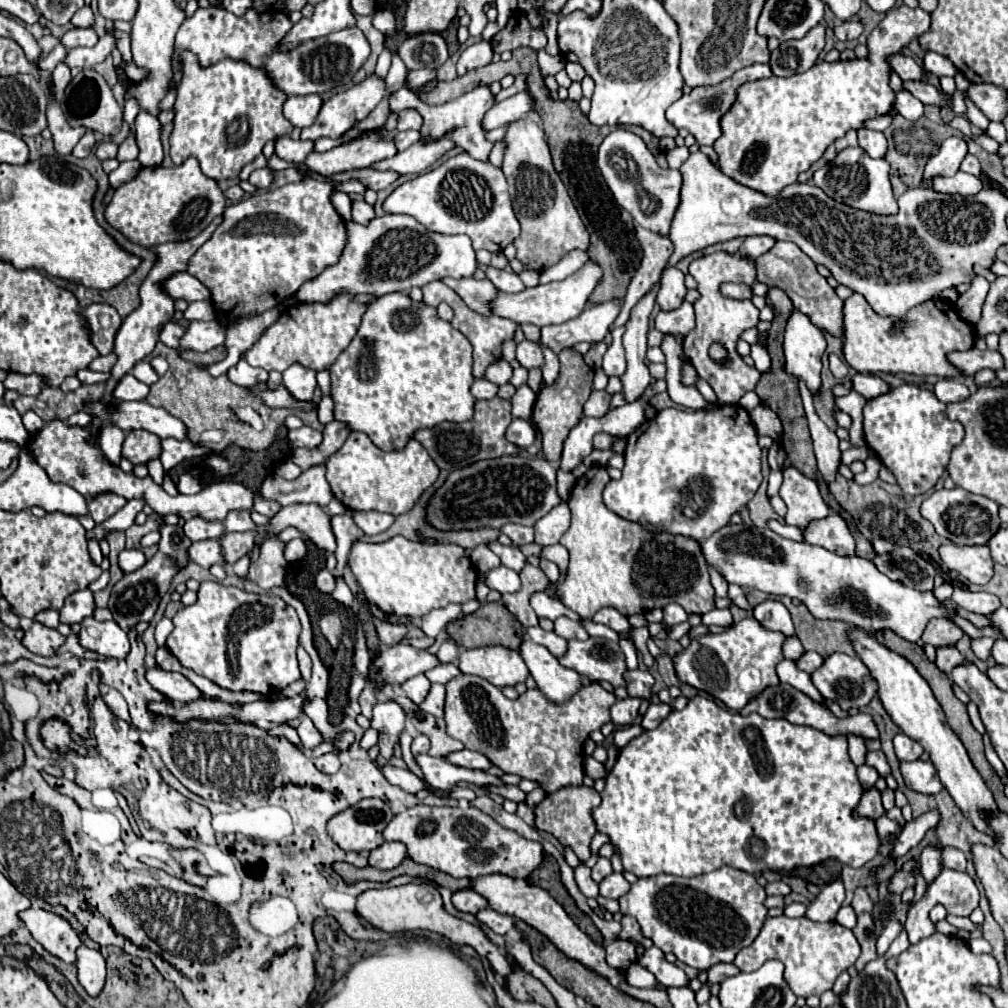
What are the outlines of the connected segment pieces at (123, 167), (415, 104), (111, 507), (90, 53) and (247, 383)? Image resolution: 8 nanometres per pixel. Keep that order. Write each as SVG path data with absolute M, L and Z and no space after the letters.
M124 161L124 163L120 163L120 167L108 175L110 185L116 189L116 187L124 185L126 181L134 179L134 177L136 177L136 173L140 171L140 167L142 167L142 165L140 165L138 161Z
M402 87L402 89L398 89L396 93L390 95L390 103L392 105L412 107L412 109L416 109L422 115L424 123L422 123L420 135L424 139L428 139L428 137L432 137L432 139L446 137L446 139L454 141L456 147L468 151L474 159L480 159L480 161L488 159L492 143L486 139L486 129L482 127L482 119L486 115L486 111L494 105L494 97L492 97L492 93L490 93L488 87L476 87L474 91L468 91L466 95L460 95L458 99L454 99L450 103L444 103L444 105L436 105L436 107L430 107L430 105L422 103L414 91Z
M102 493L88 503L88 513L96 523L102 523L108 517L112 517L116 511L120 511L124 505L126 505L124 497L114 493Z
M104 35L94 47L76 47L76 49L70 49L66 53L66 57L64 57L64 63L70 69L72 67L90 69L96 63L102 63L112 49L114 49L114 37L112 35Z
M240 359L240 363L234 365L234 367L230 367L226 375L228 375L228 379L232 383L236 383L240 387L252 387L258 381L266 381L266 371L248 365L246 359Z

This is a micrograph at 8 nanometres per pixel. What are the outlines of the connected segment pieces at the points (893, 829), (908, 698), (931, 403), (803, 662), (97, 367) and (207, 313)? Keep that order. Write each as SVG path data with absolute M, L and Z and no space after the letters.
M886 815L876 820L876 829L880 838L900 831L899 825L889 819Z
M852 627L848 633L848 639L850 639L856 655L860 657L860 661L868 667L872 679L878 683L878 699L882 701L890 719L908 737L912 737L914 741L918 741L924 747L924 751L930 755L930 761L934 763L938 777L944 783L946 791L952 795L956 805L972 819L974 827L978 831L992 835L988 825L978 815L978 809L996 809L992 793L984 785L978 771L972 767L964 745L954 735L954 731L948 727L944 711L942 711L942 707L938 707L938 701L934 699L930 685L922 679L922 675L918 675L916 667L908 659L902 659L902 655L898 655L896 651L890 651L886 645L876 641L874 635L866 635L866 631L858 631L858 627Z
M900 385L888 393L870 399L864 407L864 439L876 459L884 463L896 477L898 487L908 495L930 491L944 473L950 451L964 437L964 427L950 421L944 413L946 405L928 389L916 385Z
M806 651L802 657L798 657L794 663L796 663L796 667L798 669L802 669L802 671L806 671L806 673L812 673L812 671L816 671L820 665L822 665L822 657L816 653L816 651Z
M108 353L108 355L100 355L100 357L96 357L90 365L88 365L88 369L90 371L110 371L112 367L114 367L114 363L116 363L116 353Z
M194 301L184 311L184 319L186 321L212 321L214 309L212 309L210 301Z

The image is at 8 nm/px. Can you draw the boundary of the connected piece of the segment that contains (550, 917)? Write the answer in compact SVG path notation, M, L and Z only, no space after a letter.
M498 873L478 877L476 881L472 881L472 889L476 893L480 893L488 901L488 907L494 909L496 913L504 913L504 915L512 915L516 919L522 919L524 923L528 923L530 927L534 927L536 931L546 935L566 957L580 961L582 965L594 969L596 973L600 973L606 979L610 979L610 977L614 977L618 973L616 969L606 965L604 949L594 945L590 941L590 937L576 927L576 923L566 915L566 911L544 889L540 889L536 885L530 885L524 879L514 879L514 877L498 875Z

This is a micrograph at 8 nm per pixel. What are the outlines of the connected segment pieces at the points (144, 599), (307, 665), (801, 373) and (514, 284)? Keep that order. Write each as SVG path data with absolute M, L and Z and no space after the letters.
M162 525L160 527L160 549L158 553L146 561L144 567L140 567L138 571L132 571L132 573L126 573L114 587L112 587L112 593L110 593L110 601L108 601L108 609L112 611L114 615L114 621L124 629L128 631L130 627L134 627L138 621L150 621L156 613L156 607L158 607L158 601L160 597L168 591L170 587L170 581L174 577L174 573L178 569L182 569L186 563L188 563L188 555L186 555L186 549L190 545L190 539L182 533L182 529L178 525Z
M298 647L298 667L300 667L302 679L308 683L308 679L310 679L310 669L312 669L312 661L310 661L308 653L306 653L302 647Z
M796 307L786 321L784 331L784 355L786 371L794 377L802 377L810 391L820 387L822 355L826 351L826 339L822 329L818 329L808 315L802 315Z
M492 265L486 267L486 277L504 293L518 293L522 291L526 285L520 281L518 275L510 273L510 271L504 271L504 269L496 269Z

